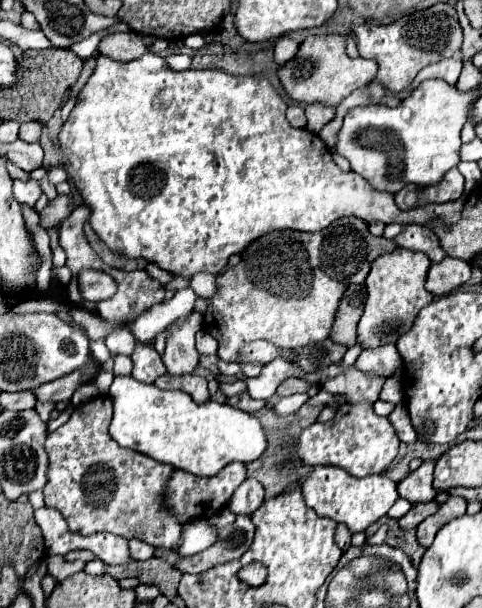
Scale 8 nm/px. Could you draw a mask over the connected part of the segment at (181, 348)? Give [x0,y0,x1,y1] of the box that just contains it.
[163,313,203,375]

